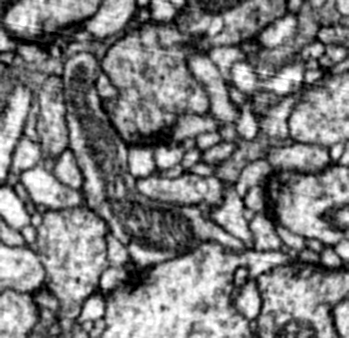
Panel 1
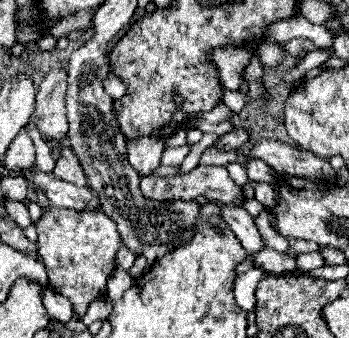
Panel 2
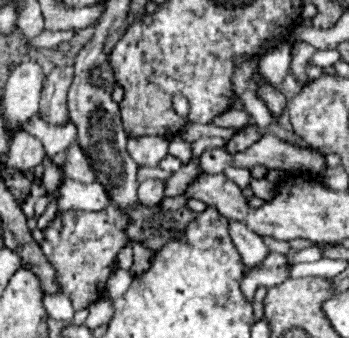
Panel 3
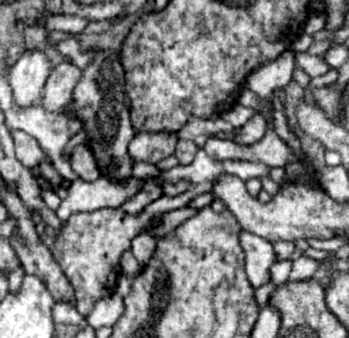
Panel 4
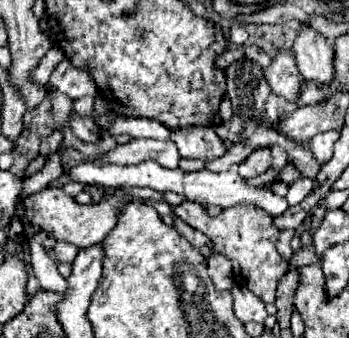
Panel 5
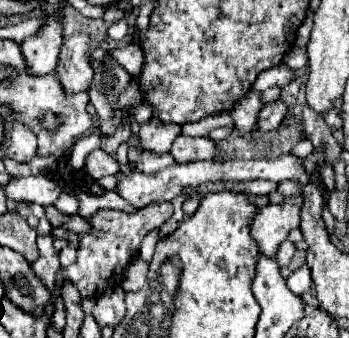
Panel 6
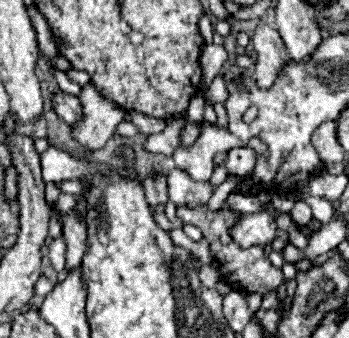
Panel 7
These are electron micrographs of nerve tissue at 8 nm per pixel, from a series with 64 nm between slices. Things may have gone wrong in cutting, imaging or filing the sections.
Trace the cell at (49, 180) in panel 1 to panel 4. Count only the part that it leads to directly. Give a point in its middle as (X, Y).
(101, 194)

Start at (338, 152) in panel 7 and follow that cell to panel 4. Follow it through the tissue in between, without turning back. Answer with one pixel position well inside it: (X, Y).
(28, 151)

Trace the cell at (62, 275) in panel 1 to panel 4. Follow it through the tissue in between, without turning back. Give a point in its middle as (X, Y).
(89, 246)

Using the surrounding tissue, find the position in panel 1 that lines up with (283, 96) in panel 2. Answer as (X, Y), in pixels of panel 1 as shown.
(285, 97)

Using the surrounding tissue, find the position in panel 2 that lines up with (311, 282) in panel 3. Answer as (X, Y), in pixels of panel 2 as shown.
(309, 284)

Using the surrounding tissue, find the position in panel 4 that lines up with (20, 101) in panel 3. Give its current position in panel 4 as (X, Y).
(17, 100)

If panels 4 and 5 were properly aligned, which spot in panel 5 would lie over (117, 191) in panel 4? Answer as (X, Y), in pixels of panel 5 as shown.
(229, 191)

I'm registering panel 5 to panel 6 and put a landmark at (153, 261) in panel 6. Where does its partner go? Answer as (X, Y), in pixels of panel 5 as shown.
(198, 261)

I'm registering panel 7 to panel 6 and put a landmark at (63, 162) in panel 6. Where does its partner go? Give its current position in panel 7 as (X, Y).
(285, 162)

